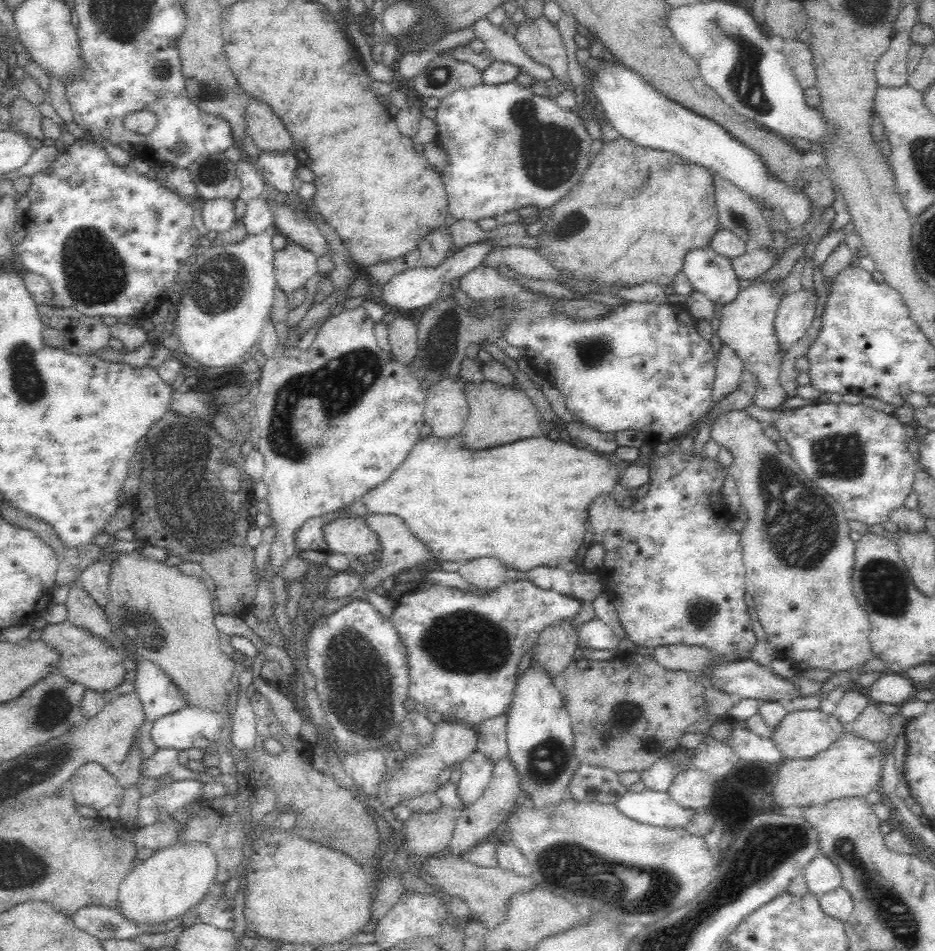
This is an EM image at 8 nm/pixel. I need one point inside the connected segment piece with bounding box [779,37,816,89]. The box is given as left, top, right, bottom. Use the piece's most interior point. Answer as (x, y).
(797, 54)

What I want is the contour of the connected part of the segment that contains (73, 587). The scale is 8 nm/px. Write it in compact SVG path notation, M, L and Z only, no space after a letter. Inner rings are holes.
M79 578L70 582L68 597L64 604L67 608L67 619L72 624L106 638L112 646L120 646L118 641L112 637L112 627L108 624L103 607L87 590L84 590Z

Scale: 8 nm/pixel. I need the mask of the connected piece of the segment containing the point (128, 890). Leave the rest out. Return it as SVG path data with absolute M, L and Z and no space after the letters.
M178 840L176 843L158 849L153 856L138 863L130 874L127 874L124 880L119 884L119 908L121 913L132 922L149 923L166 922L183 915L191 906L198 904L206 895L206 892L215 882L216 873L219 871L219 864L215 852L209 844L204 841Z

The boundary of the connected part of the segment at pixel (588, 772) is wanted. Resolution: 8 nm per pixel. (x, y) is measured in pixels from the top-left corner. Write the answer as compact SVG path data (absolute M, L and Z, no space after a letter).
M586 763L576 766L567 788L574 800L597 800L604 804L615 804L627 793L627 787L618 780L618 772Z

